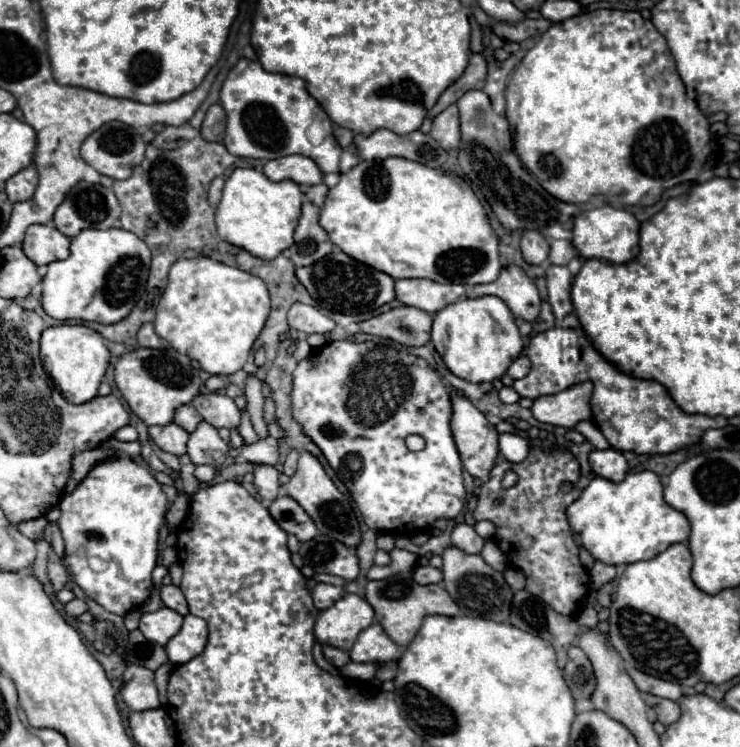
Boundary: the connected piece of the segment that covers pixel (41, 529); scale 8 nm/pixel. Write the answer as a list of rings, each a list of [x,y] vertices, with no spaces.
[[[37,517],[37,519],[31,519],[31,521],[25,521],[23,525],[19,525],[19,531],[33,539],[33,541],[41,541],[45,537],[45,525],[47,525],[47,519],[45,517]]]

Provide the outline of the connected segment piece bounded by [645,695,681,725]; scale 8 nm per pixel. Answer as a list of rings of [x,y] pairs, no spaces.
[[[647,695],[647,701],[645,701],[645,703],[657,711],[659,721],[661,721],[663,725],[671,725],[671,723],[675,723],[675,721],[679,719],[681,709],[679,709],[679,705],[677,705],[675,701],[659,699],[659,697],[655,697],[655,695]]]

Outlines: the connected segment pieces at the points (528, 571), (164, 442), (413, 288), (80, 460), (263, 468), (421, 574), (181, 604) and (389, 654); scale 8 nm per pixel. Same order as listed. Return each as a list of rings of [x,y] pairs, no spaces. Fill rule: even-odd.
[[[533,447],[521,463],[511,463],[507,459],[497,461],[489,479],[481,483],[473,515],[477,521],[489,519],[495,523],[497,531],[493,539],[505,553],[507,563],[525,573],[525,589],[531,595],[539,597],[561,615],[577,615],[589,593],[589,573],[579,561],[579,545],[567,523],[565,509],[581,495],[581,489],[573,487],[571,493],[561,493],[559,485],[563,481],[579,481],[579,463],[575,455],[569,449],[555,449],[553,457],[551,451]],[[509,469],[515,471],[519,479],[513,489],[503,489],[501,479]],[[495,499],[501,499],[501,503],[495,505]]]
[[[169,423],[163,427],[149,427],[149,435],[167,453],[173,453],[173,455],[185,455],[187,453],[189,433],[175,423]]]
[[[399,279],[395,283],[395,293],[403,305],[437,313],[449,303],[455,303],[457,299],[465,297],[465,285],[443,285],[429,279]]]
[[[89,449],[89,451],[75,455],[71,459],[71,477],[65,485],[65,493],[71,493],[79,485],[79,481],[89,473],[89,469],[109,455],[113,455],[113,451],[103,451],[103,449]]]
[[[259,465],[253,475],[255,475],[253,485],[255,485],[257,493],[261,495],[261,499],[267,503],[275,501],[279,497],[279,481],[277,481],[279,471],[271,465]]]
[[[417,567],[413,571],[413,581],[419,583],[419,585],[431,585],[431,583],[439,583],[443,579],[443,573],[441,569],[435,569],[435,567]]]
[[[175,585],[161,587],[161,601],[163,601],[165,607],[177,611],[179,615],[187,615],[187,613],[189,613],[189,609],[187,609],[187,601],[185,601],[181,589],[175,587]]]
[[[373,623],[363,633],[359,633],[349,655],[357,663],[387,663],[397,661],[401,657],[401,651],[387,637],[387,633],[383,633],[383,627],[379,623]]]

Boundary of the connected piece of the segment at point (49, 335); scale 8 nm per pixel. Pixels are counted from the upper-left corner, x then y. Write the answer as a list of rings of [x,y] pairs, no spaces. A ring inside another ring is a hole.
[[[57,325],[45,329],[41,335],[43,369],[49,373],[63,397],[67,397],[67,401],[71,403],[87,403],[97,395],[109,359],[111,355],[105,347],[105,339],[85,325]]]

